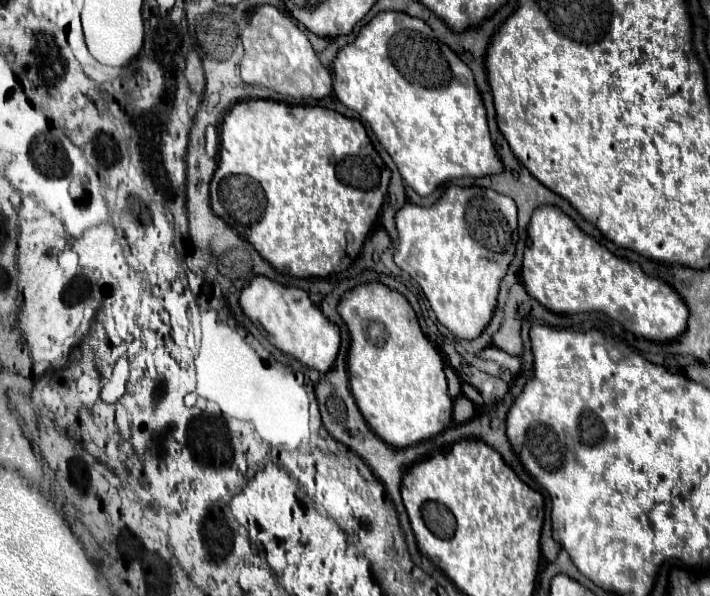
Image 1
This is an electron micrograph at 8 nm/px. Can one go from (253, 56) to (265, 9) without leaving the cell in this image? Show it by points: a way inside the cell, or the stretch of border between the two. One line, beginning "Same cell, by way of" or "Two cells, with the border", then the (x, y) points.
Same cell, by way of (263, 33)

